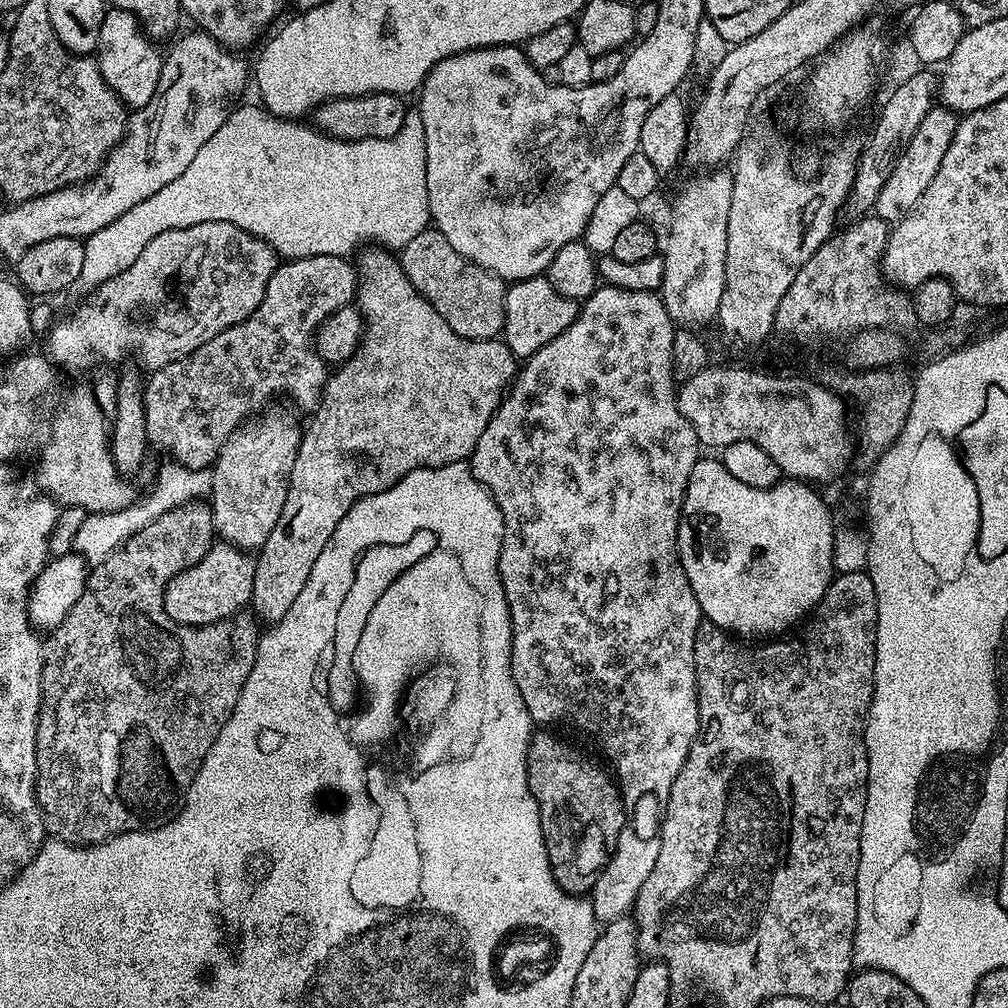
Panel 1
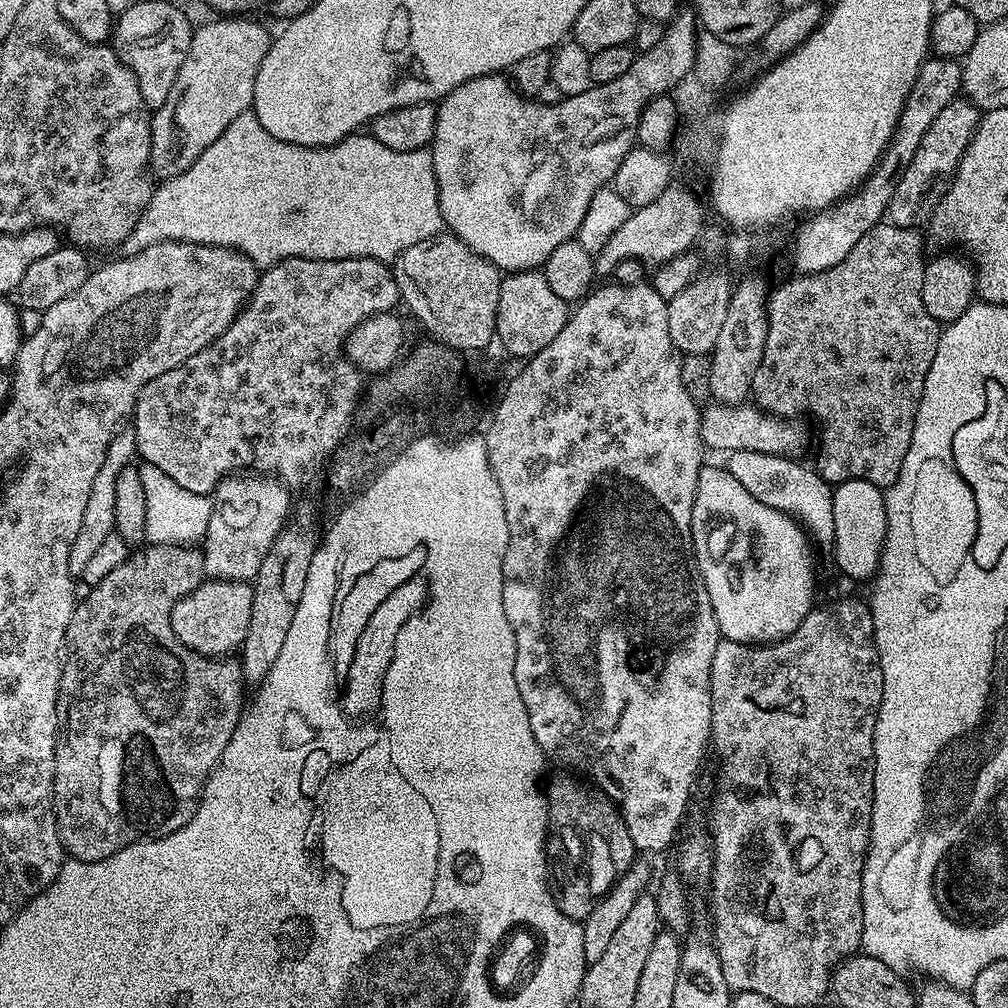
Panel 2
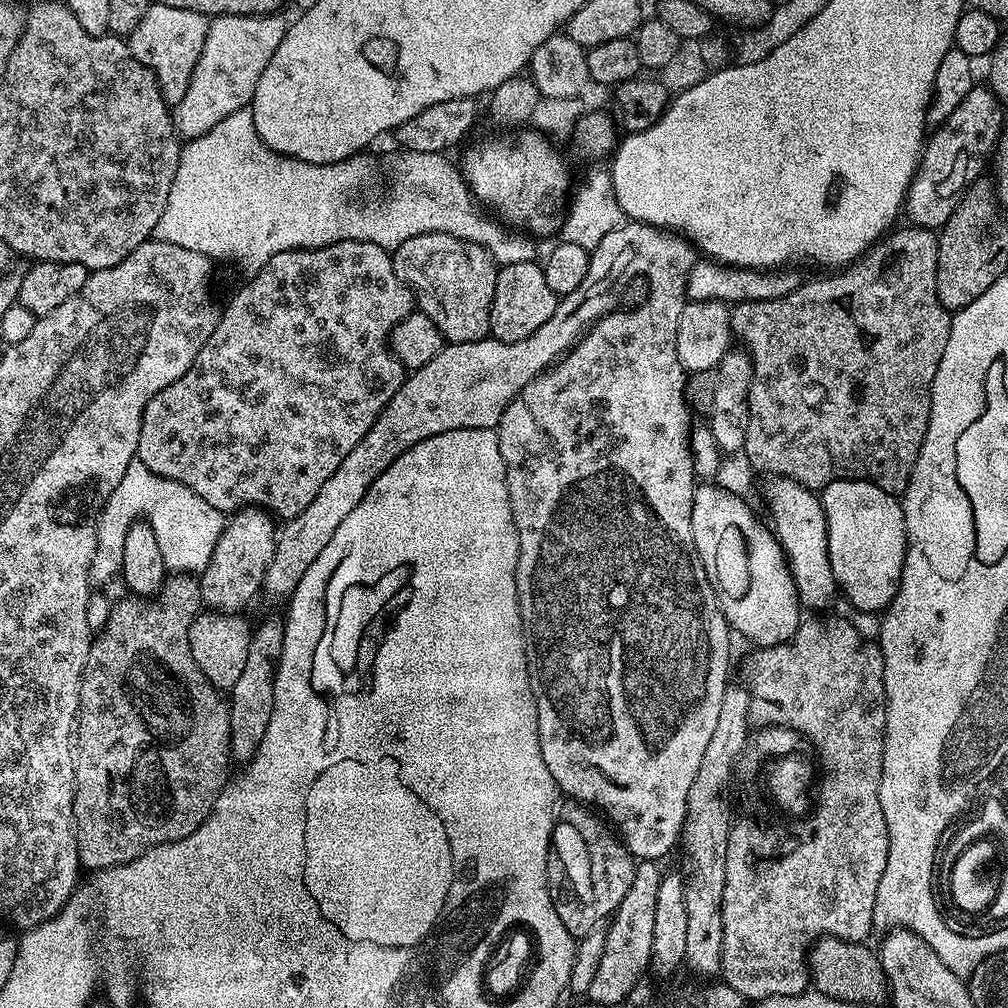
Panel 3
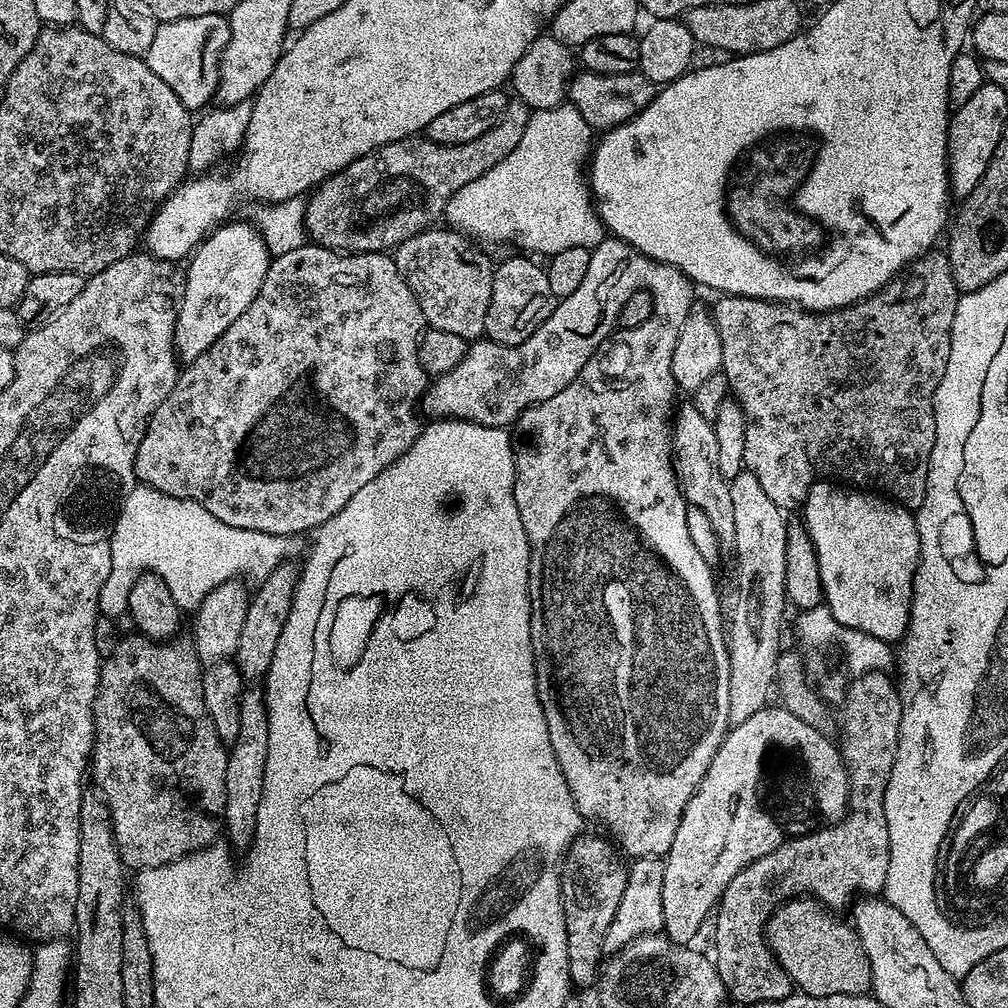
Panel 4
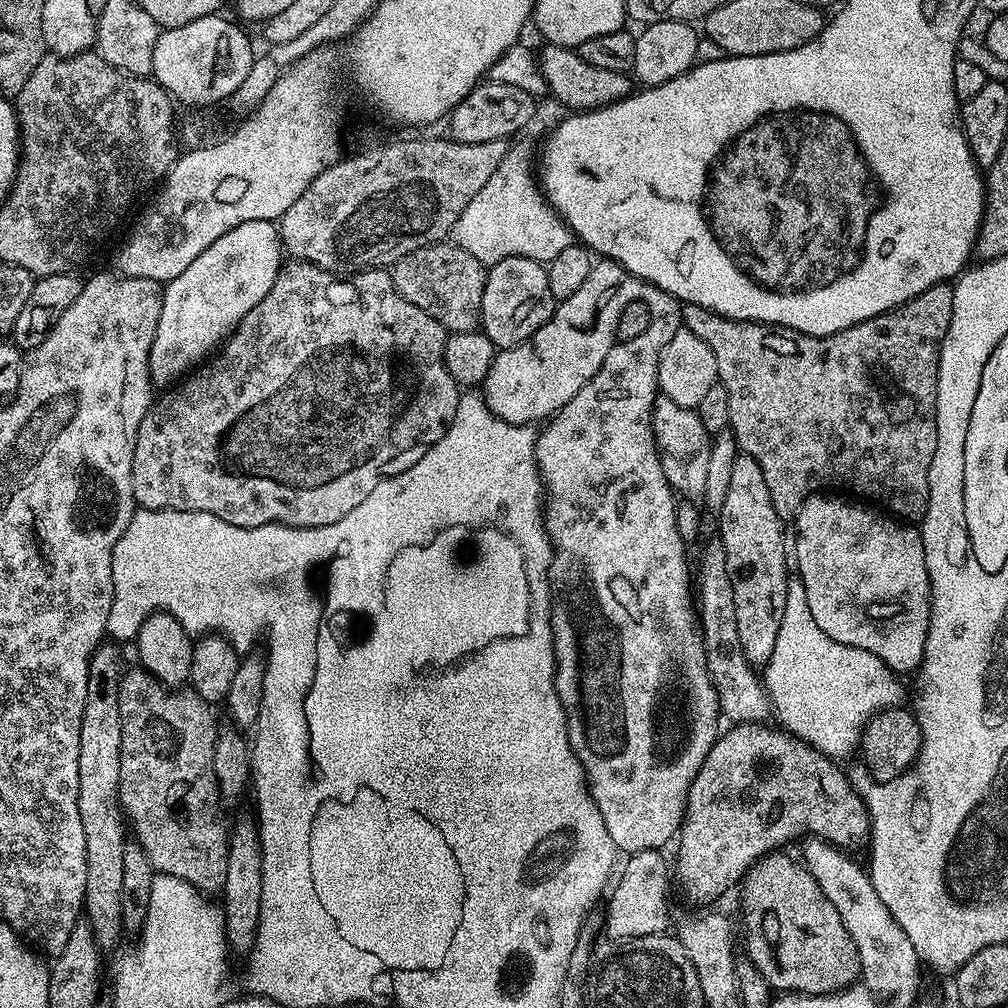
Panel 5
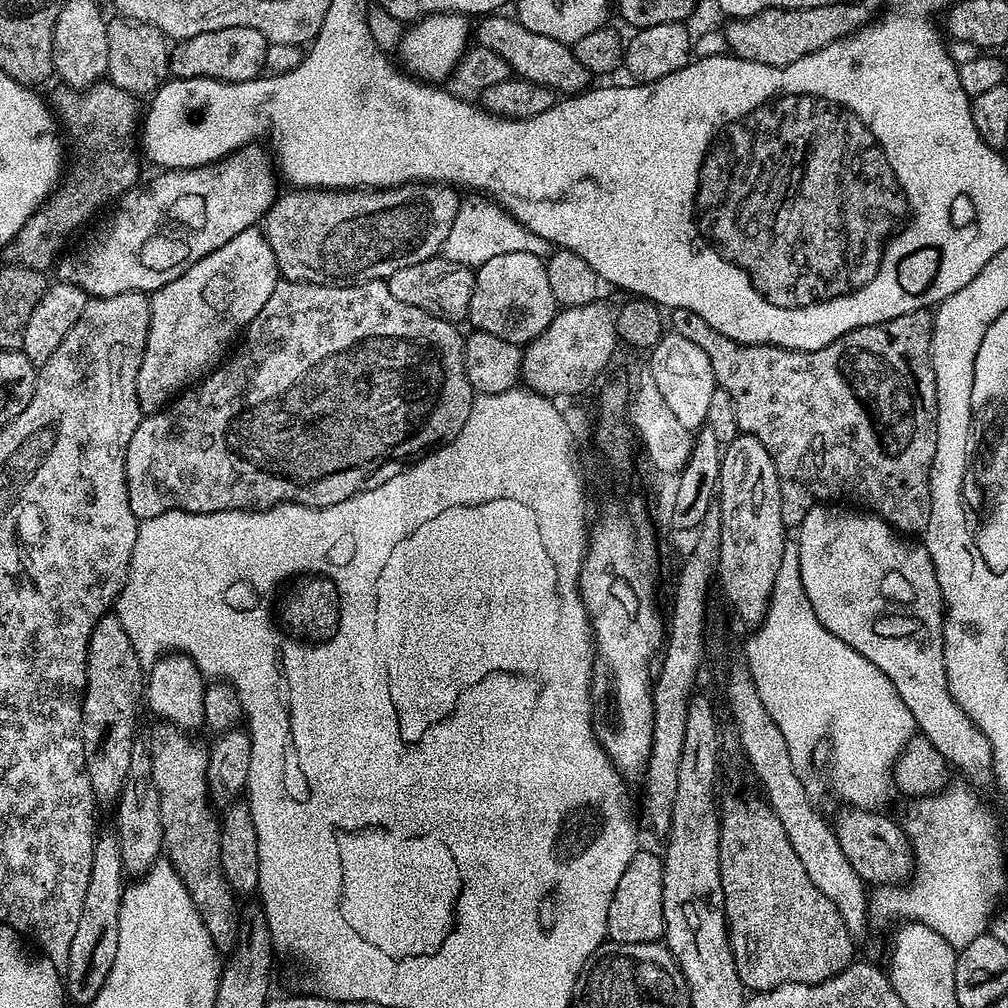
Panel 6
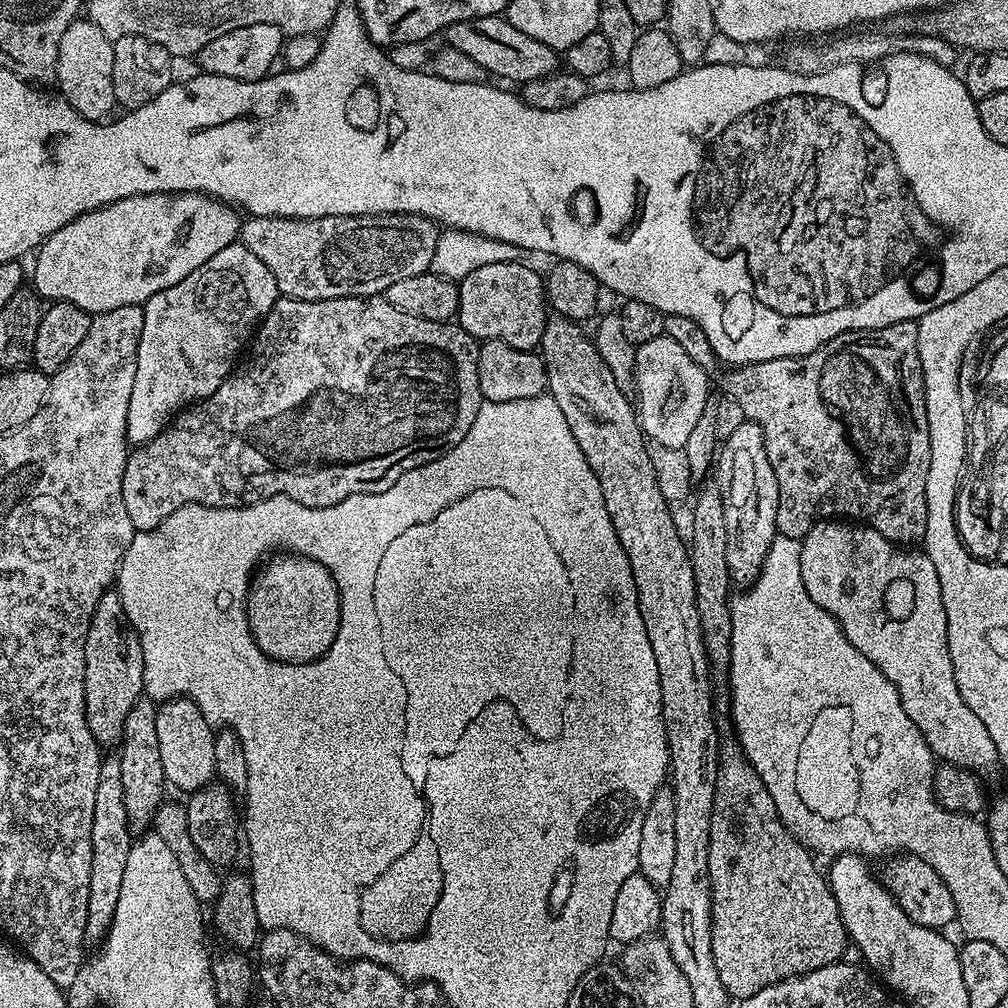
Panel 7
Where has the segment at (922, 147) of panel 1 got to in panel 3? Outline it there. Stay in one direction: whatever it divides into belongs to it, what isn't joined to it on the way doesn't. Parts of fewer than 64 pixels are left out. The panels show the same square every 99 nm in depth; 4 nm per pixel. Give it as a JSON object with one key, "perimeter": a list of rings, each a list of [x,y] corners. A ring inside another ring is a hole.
{"perimeter":[[[974,86],[970,94],[958,105],[958,110],[946,118],[944,124],[935,129],[936,132],[927,137],[924,146],[924,155],[920,158],[920,169],[916,171],[916,179],[908,187],[908,199],[906,201],[906,216],[908,216],[913,225],[918,228],[930,228],[933,230],[943,229],[944,224],[954,214],[956,204],[964,195],[970,181],[981,179],[984,163],[989,163],[993,155],[996,142],[1000,138],[1000,133],[1005,131],[1004,108],[1005,105],[997,98],[991,90],[991,87]]]}

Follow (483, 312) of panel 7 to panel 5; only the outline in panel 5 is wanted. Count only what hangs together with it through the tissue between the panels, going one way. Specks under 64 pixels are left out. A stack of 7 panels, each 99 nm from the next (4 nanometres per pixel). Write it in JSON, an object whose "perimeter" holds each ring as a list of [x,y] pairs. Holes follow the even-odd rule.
{"perimeter":[[[515,256],[487,269],[486,290],[482,290],[479,327],[497,349],[513,348],[530,338],[552,316],[557,300],[550,294],[548,270],[537,260]]]}

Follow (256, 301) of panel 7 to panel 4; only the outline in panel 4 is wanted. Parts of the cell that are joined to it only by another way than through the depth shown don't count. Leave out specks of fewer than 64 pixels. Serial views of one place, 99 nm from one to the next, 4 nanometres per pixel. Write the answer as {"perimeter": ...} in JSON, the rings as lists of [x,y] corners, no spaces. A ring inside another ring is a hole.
{"perimeter":[[[224,222],[213,228],[187,261],[184,297],[179,297],[174,326],[174,351],[181,361],[190,362],[210,350],[222,338],[226,326],[254,302],[262,278],[266,278],[270,253],[260,231],[251,223],[232,223]]]}

